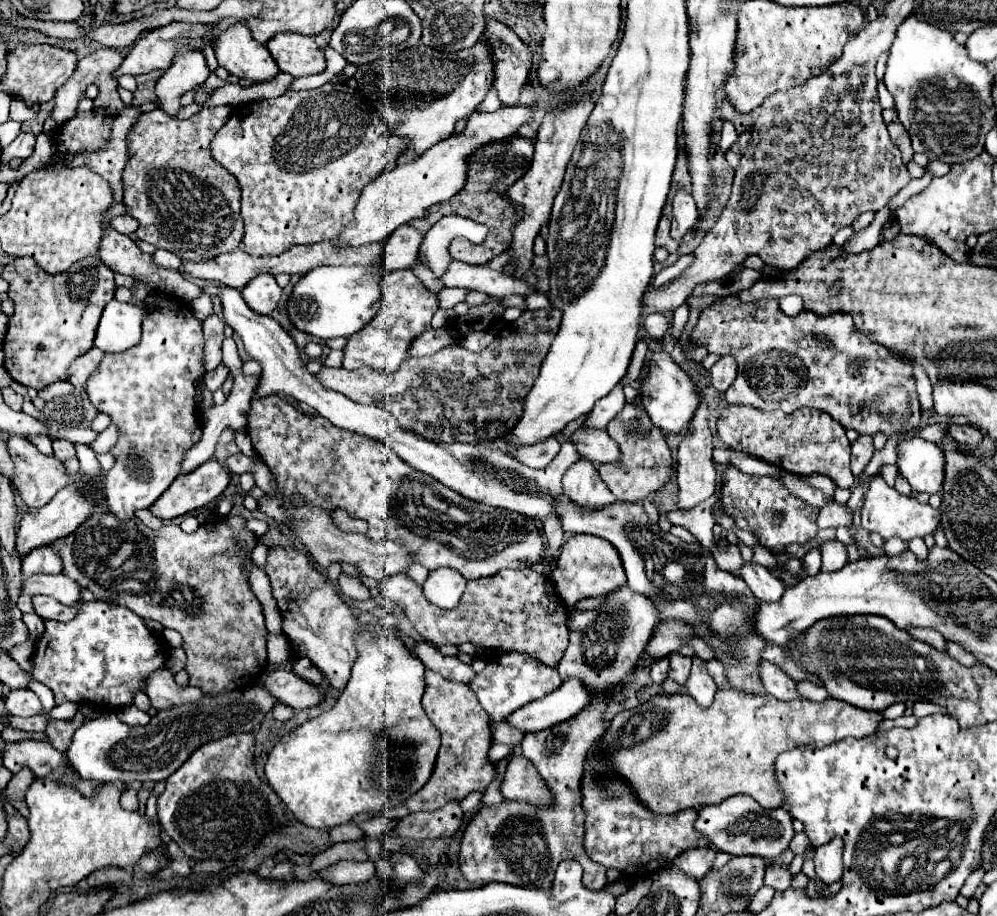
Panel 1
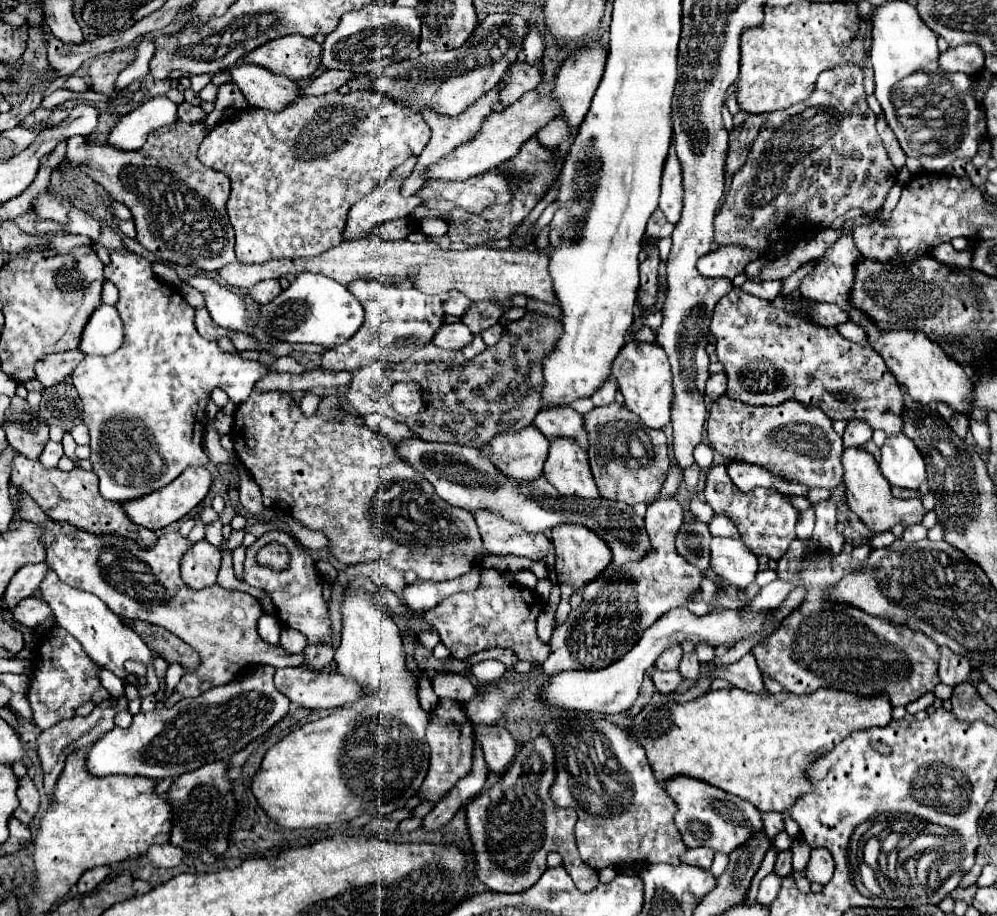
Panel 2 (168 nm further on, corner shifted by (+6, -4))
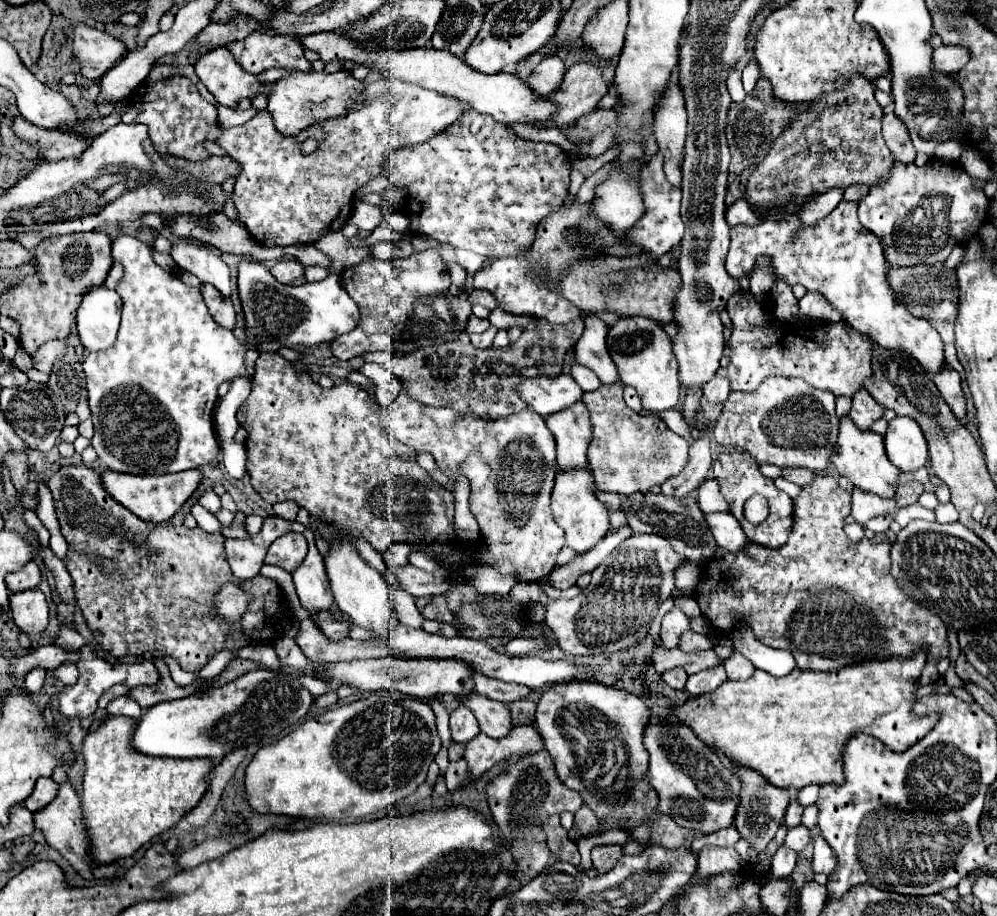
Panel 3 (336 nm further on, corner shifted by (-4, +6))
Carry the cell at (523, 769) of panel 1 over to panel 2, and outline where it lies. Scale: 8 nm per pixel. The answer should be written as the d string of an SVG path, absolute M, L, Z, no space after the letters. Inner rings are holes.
M473 725L473 729L477 731L475 741L481 743L489 769L493 773L503 773L517 753L515 739L501 725L493 725L493 727Z

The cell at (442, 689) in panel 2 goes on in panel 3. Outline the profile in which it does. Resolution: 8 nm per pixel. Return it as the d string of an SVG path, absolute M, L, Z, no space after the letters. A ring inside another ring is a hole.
M473 673L473 681L475 681L475 693L501 701L501 703L513 703L513 701L519 701L529 695L527 687L495 681L491 677L483 677L481 673Z

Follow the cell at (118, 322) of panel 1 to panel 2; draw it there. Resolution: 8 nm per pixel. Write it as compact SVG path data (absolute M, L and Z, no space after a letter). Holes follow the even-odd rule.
M99 305L87 319L79 349L87 355L109 355L115 353L123 343L123 321L115 307Z

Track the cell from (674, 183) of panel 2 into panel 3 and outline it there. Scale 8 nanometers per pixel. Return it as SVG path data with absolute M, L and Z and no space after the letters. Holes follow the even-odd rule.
M677 69L673 73L671 85L659 101L657 125L653 129L659 151L665 157L665 175L667 181L675 187L681 187L681 159L685 153L685 131L687 131L687 113L683 109L683 93L679 93Z

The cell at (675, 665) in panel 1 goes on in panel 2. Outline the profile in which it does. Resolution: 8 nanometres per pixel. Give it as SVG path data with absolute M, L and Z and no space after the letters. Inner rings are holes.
M673 645L673 647L669 647L669 651L663 651L663 655L661 657L657 657L657 663L655 663L655 667L657 669L661 669L661 671L673 671L673 669L677 669L679 667L679 661L681 661L681 645Z

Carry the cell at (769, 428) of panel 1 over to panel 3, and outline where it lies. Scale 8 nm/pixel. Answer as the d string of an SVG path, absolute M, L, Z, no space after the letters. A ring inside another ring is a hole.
M769 377L755 391L733 391L723 403L715 423L715 439L723 447L747 451L757 465L771 463L777 467L805 467L825 473L831 465L831 453L839 433L835 415L835 397L811 389L801 379Z

